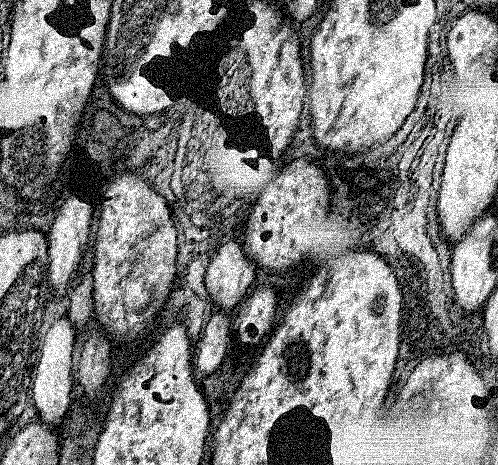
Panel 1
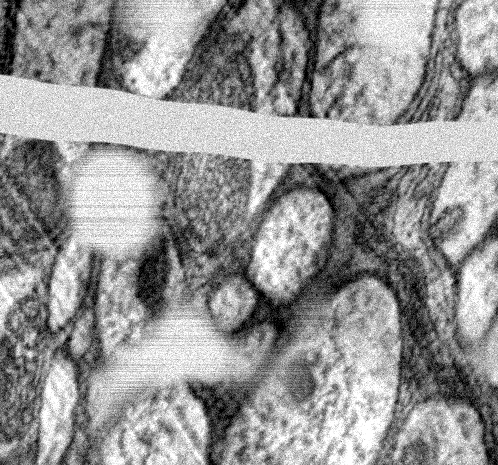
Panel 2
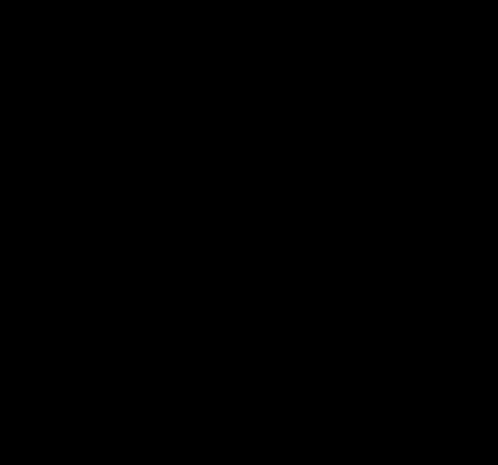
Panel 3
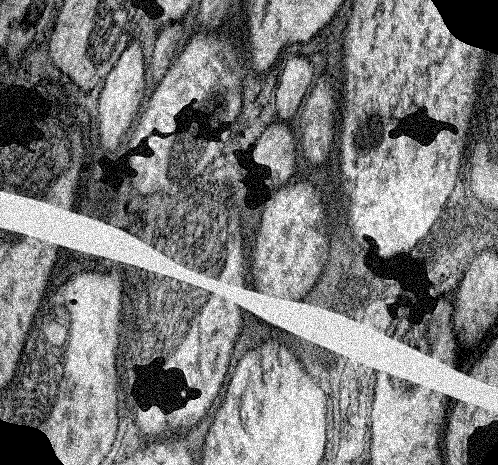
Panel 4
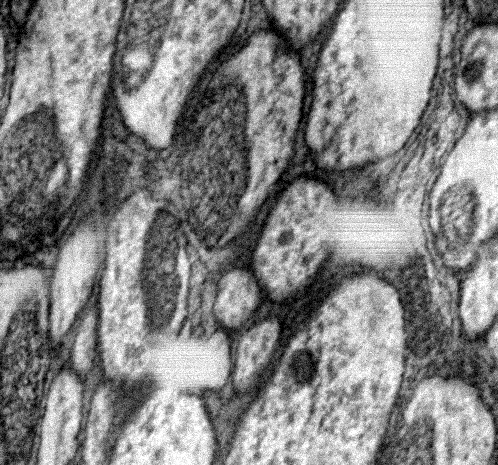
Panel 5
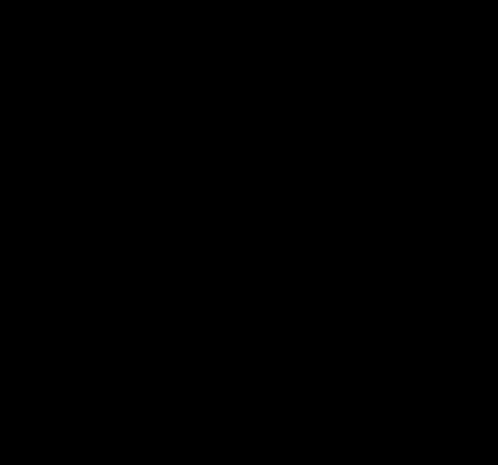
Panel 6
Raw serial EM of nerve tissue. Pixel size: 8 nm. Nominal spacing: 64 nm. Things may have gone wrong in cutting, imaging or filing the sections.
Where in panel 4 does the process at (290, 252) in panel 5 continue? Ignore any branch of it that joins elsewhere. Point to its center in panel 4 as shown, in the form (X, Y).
(290, 252)

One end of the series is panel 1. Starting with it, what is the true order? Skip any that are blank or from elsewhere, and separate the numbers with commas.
1, 2, 4, 5

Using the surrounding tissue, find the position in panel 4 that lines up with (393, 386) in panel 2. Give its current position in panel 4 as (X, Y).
(442, 192)

